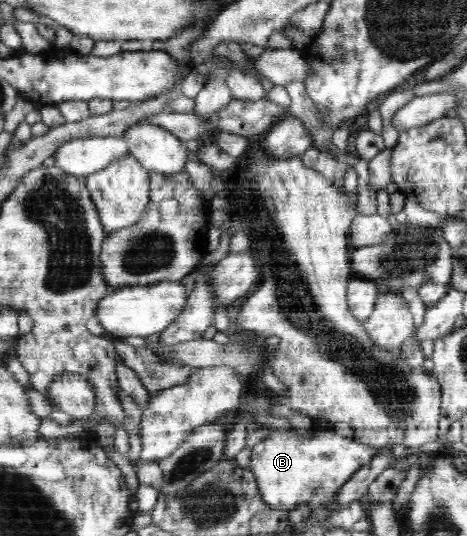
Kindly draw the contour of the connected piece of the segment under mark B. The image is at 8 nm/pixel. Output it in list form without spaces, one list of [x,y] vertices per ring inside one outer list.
[[[313,427],[312,429],[317,429],[317,431],[308,431],[308,434],[271,432],[268,437],[253,446],[249,465],[256,478],[258,491],[268,505],[289,512],[305,502],[309,504],[311,516],[313,516],[314,511],[319,511],[322,507],[329,507],[339,488],[346,484],[357,471],[360,471],[360,468],[370,464],[370,460],[378,452],[377,448],[362,444],[356,437],[338,435],[333,428]]]

